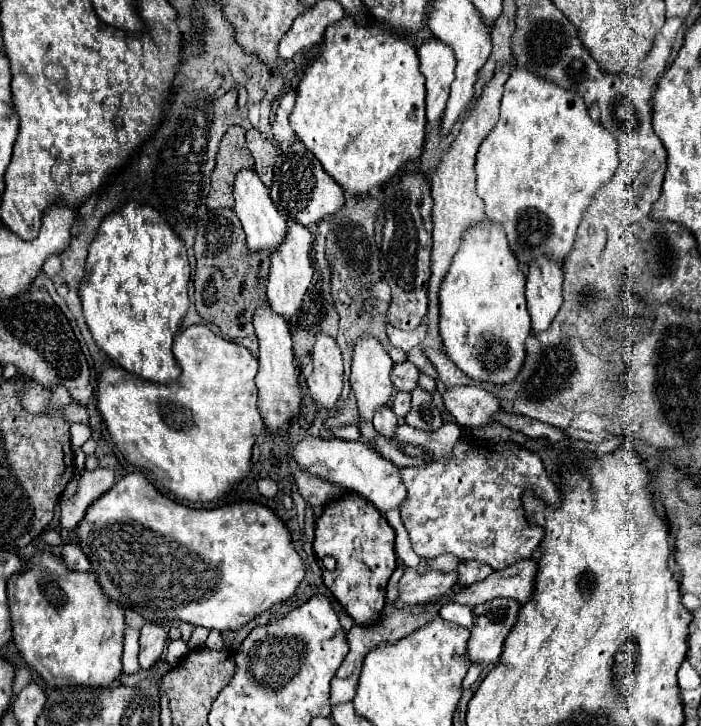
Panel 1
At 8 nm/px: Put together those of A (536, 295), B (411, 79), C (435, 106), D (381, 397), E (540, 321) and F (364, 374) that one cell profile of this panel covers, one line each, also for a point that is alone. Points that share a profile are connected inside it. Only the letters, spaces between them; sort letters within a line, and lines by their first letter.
A E
B
C
D F

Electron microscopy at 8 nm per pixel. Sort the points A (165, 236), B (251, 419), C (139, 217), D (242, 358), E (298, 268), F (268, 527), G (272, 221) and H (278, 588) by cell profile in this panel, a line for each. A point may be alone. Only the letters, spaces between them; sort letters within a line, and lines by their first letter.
A C
B D
E
F H
G

